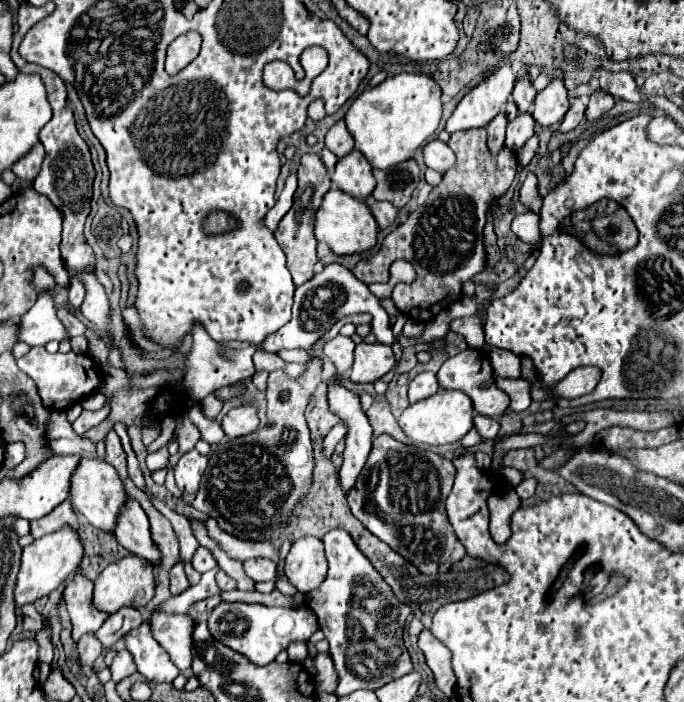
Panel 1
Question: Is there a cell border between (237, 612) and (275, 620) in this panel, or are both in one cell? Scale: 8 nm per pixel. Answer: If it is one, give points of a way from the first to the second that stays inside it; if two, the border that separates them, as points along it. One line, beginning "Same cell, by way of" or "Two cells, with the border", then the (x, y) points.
Same cell, by way of (256, 615)

